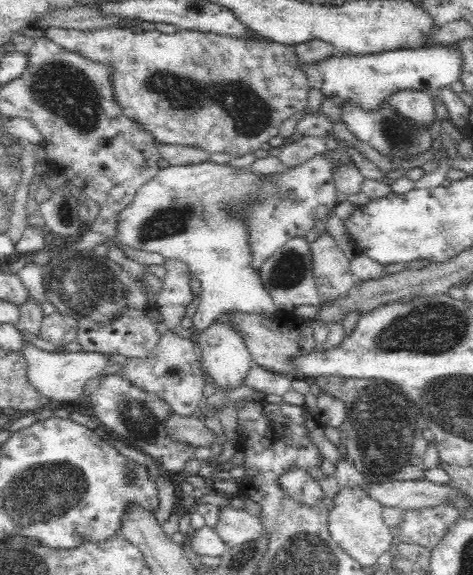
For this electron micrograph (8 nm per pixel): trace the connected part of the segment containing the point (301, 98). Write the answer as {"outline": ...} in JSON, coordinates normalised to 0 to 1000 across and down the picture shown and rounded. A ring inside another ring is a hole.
{"outline":[[[245,45],[184,56],[108,49],[93,57],[101,70],[137,87],[197,104],[237,108],[243,117],[237,141],[264,200],[304,216],[330,243],[349,250],[412,256],[440,268],[467,264],[518,271],[586,237],[590,219],[628,195],[643,193],[651,179],[653,153],[645,150],[645,130],[624,117],[628,99],[617,80],[581,77],[571,70],[529,80],[510,70],[425,56],[342,59],[323,52],[290,59]]]}

